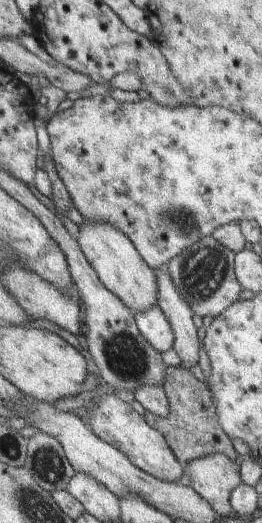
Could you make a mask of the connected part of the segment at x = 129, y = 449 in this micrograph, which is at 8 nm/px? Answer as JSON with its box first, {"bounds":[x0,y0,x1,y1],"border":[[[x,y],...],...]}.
{"bounds":[88,394,186,481],"border":[[[103,394],[92,403],[88,412],[92,418],[91,429],[95,434],[121,451],[138,469],[162,481],[180,481],[186,472],[185,467],[173,454],[166,438],[156,429],[152,429],[143,416],[132,408],[132,404],[124,402],[114,394]]]}

